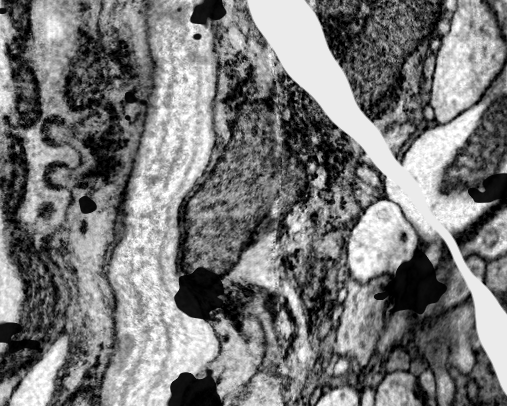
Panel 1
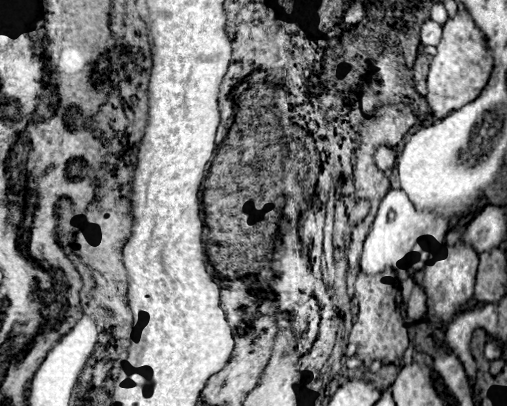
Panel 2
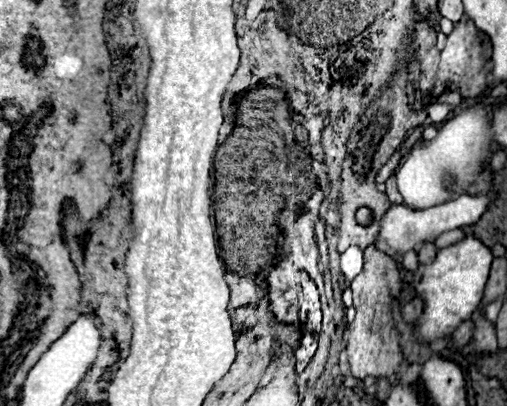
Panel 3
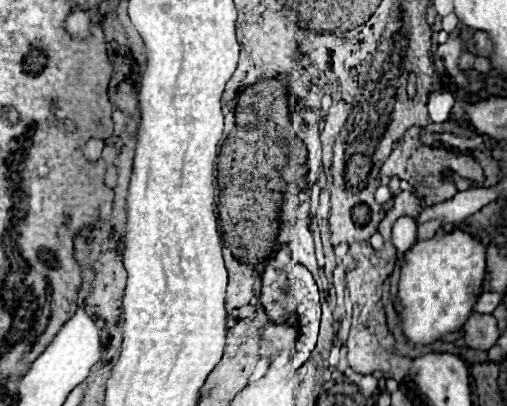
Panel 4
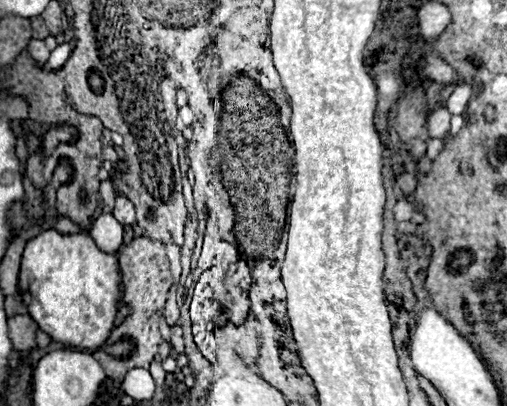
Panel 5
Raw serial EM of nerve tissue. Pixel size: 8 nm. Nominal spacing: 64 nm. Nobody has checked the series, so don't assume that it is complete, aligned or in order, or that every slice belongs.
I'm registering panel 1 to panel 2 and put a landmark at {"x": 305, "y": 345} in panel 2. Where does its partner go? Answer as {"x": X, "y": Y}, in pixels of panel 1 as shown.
{"x": 288, "y": 355}

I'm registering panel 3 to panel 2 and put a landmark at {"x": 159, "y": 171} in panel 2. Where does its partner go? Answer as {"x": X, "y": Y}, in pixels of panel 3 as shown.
{"x": 162, "y": 167}

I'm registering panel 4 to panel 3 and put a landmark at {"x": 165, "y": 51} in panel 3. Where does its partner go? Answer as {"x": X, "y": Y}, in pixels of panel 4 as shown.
{"x": 167, "y": 46}

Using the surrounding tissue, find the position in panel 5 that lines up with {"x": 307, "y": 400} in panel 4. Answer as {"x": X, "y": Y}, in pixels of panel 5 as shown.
{"x": 200, "y": 393}

